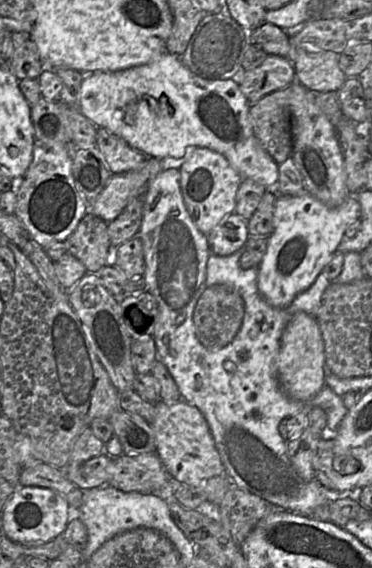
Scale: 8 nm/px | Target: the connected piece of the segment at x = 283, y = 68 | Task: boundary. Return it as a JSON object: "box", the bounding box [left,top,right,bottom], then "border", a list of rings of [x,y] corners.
{"box":[239,55,296,107],"border":[[[268,55],[260,66],[244,71],[239,87],[251,107],[265,95],[285,88],[294,81],[296,73],[290,60]]]}

